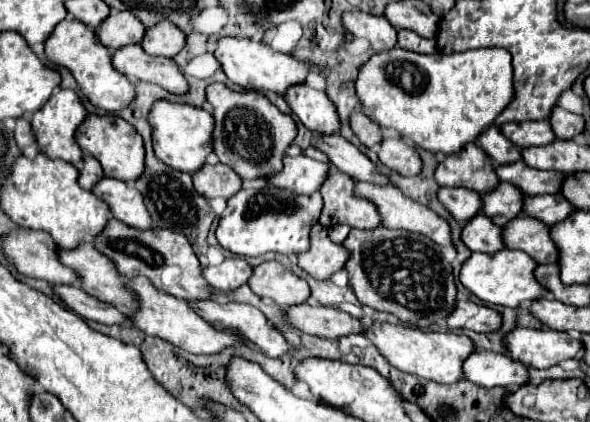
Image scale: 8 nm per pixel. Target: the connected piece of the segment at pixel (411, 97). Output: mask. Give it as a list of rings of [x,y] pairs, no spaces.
[[[391,48],[373,54],[363,66],[359,66],[359,78],[355,82],[357,96],[363,108],[371,108],[371,120],[381,128],[397,130],[413,146],[429,152],[455,154],[463,144],[473,142],[511,102],[513,98],[513,68],[511,54],[503,48],[477,48],[453,54],[419,54],[403,48]]]

